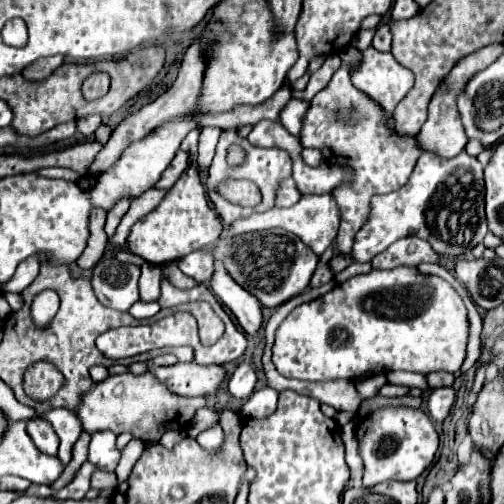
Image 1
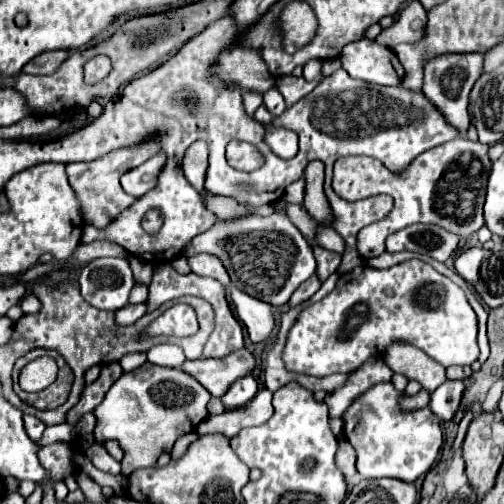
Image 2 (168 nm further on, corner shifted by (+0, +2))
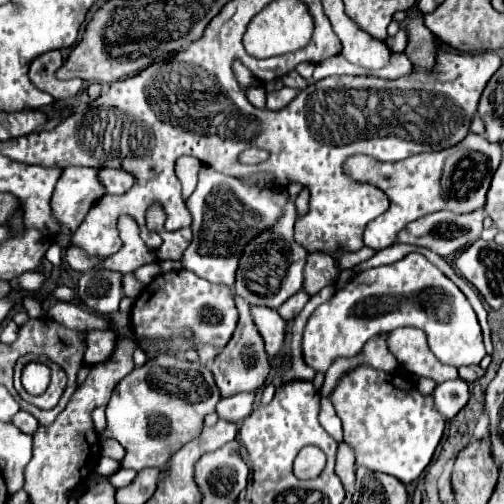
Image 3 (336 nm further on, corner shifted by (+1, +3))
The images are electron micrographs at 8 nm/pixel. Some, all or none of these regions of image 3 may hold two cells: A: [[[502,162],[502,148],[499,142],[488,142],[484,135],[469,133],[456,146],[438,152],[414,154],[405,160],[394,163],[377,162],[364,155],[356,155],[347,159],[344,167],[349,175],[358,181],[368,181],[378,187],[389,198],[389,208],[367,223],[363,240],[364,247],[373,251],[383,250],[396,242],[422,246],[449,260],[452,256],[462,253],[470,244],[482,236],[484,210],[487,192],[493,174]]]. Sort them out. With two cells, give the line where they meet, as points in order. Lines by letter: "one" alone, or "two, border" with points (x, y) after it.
A: two, border (483, 207), (464, 213), (449, 209), (427, 213), (403, 228), (395, 236), (396, 241)

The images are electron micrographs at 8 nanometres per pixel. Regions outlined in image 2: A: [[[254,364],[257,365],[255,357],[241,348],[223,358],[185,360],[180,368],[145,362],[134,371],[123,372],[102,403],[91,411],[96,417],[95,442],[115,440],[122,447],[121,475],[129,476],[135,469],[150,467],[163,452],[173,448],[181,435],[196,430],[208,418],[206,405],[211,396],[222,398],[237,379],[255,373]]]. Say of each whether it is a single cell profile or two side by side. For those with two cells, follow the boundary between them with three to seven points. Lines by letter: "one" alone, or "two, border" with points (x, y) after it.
A: two, border (178, 369), (192, 376), (211, 395)

